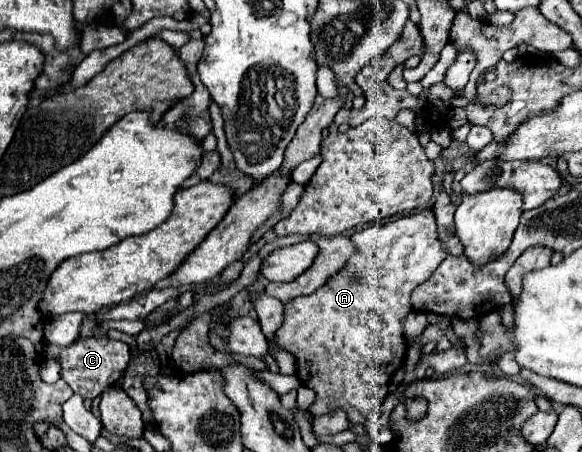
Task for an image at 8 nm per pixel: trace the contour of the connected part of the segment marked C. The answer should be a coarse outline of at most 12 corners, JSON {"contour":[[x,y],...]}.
{"contour":[[109,337],[75,339],[57,361],[73,393],[95,399],[129,365]]}

